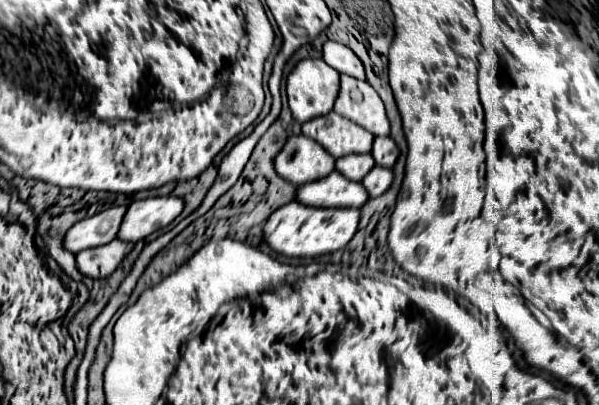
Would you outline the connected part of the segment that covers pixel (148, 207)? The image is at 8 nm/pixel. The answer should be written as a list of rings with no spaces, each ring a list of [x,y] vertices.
[[[151,197],[143,201],[133,201],[127,207],[117,239],[127,243],[137,243],[147,235],[167,227],[183,211],[183,201],[179,197]]]

